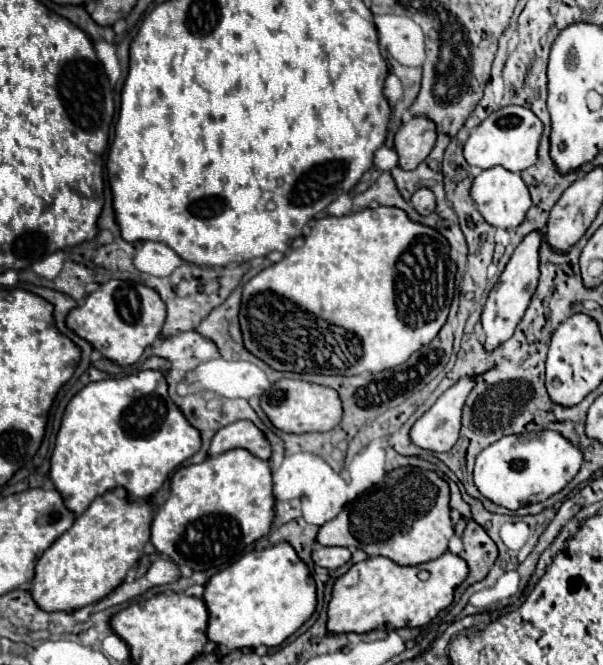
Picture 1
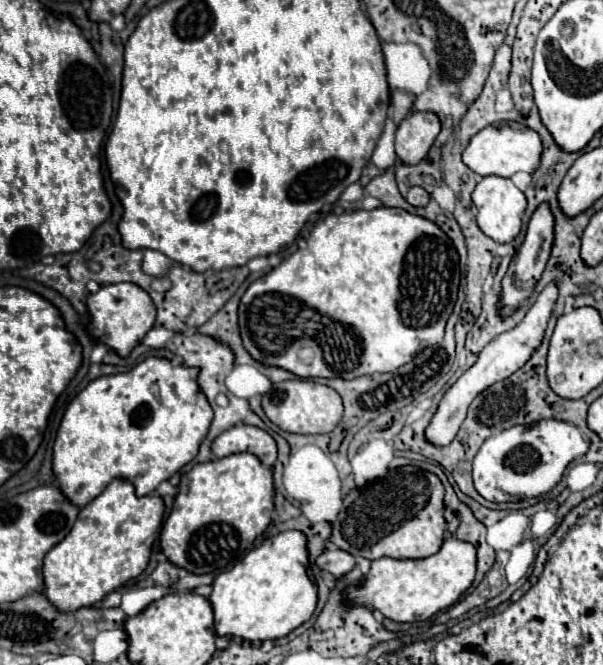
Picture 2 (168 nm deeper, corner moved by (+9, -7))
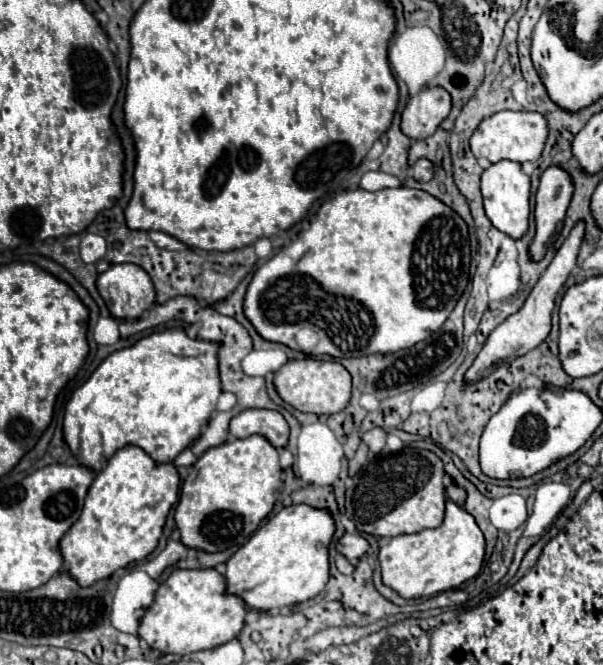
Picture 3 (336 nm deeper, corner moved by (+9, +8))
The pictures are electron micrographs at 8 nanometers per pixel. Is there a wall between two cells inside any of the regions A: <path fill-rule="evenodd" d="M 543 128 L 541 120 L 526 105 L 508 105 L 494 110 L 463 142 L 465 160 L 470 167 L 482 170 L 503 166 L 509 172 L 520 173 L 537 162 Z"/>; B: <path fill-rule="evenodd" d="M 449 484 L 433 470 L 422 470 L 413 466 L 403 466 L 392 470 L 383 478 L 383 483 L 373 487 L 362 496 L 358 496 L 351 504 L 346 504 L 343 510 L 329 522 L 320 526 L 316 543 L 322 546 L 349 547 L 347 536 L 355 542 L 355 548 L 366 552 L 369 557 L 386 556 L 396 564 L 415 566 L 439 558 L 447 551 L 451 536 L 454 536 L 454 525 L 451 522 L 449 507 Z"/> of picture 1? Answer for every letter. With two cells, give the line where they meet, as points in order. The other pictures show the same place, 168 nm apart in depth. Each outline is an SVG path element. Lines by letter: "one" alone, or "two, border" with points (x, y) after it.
A: one
B: one

